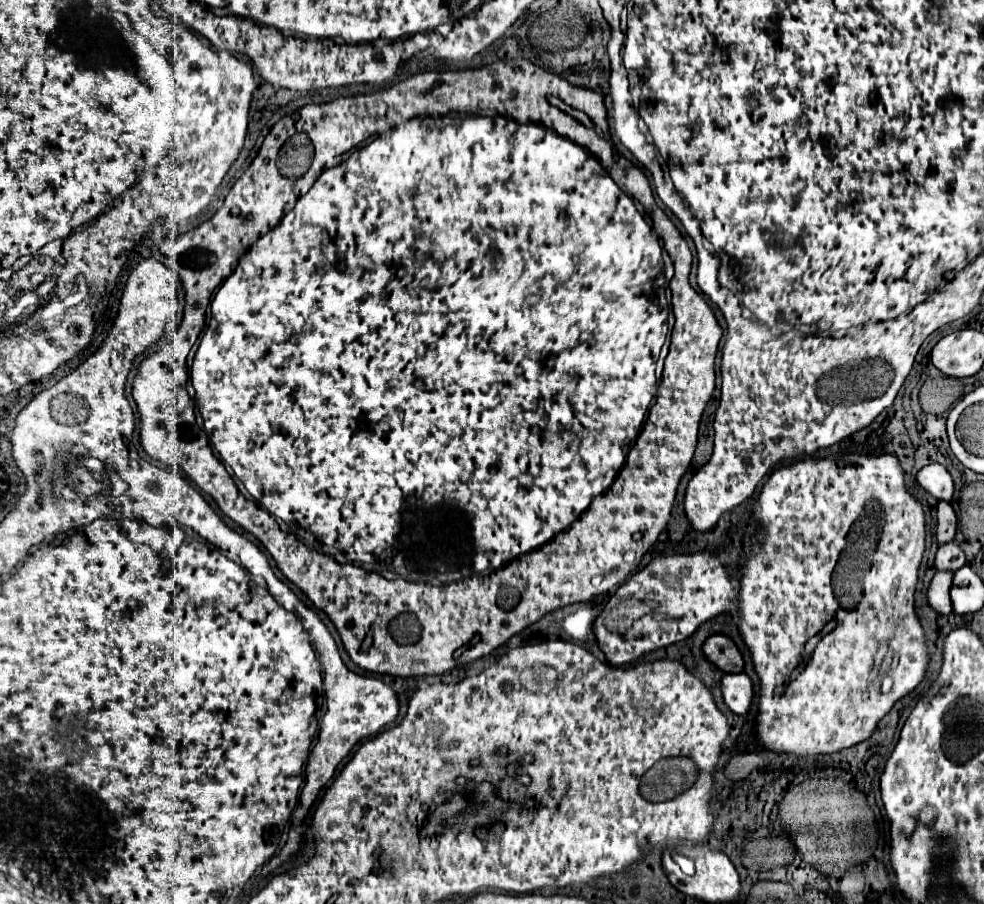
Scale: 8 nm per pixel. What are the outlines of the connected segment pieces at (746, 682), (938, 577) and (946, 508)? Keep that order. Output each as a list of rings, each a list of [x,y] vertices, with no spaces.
[[[744,672],[724,674],[720,688],[722,688],[724,704],[734,714],[746,714],[748,712],[752,698],[754,698],[754,690],[752,690],[752,680]]]
[[[936,572],[932,578],[932,584],[928,588],[928,602],[938,612],[948,616],[952,612],[952,600],[950,600],[950,584],[952,584],[954,572]]]
[[[940,500],[938,502],[938,528],[936,528],[936,538],[940,546],[954,540],[956,524],[958,524],[958,518],[952,504],[946,500]]]

